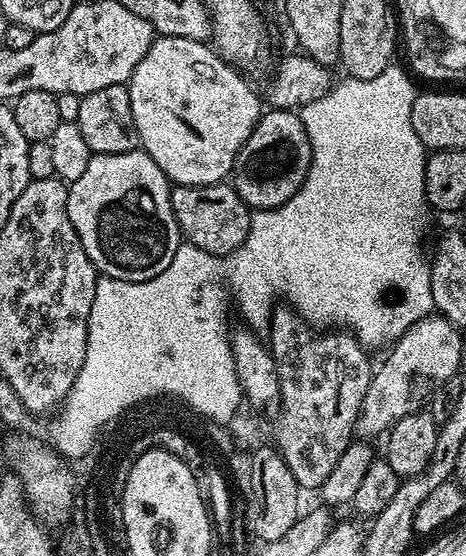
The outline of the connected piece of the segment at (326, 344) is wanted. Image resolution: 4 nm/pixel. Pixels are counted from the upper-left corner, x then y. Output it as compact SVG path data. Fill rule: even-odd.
M292 308L281 309L274 309L273 317L270 318L267 327L267 333L269 333L269 338L267 334L267 345L273 352L273 359L279 372L279 388L283 397L285 397L285 414L284 417L281 417L280 433L275 439L275 449L287 464L287 468L291 468L291 476L295 476L298 487L302 491L313 490L313 492L317 492L320 491L323 480L327 480L327 476L331 476L331 468L335 468L335 464L339 464L339 456L343 456L343 452L348 448L350 442L354 441L357 417L361 411L363 396L367 396L369 381L373 379L374 367L369 366L369 358L365 355L368 354L366 347L362 346L352 334L348 332L315 332L314 327L306 322L296 310Z

